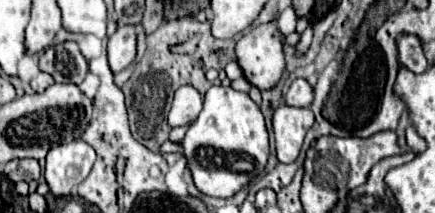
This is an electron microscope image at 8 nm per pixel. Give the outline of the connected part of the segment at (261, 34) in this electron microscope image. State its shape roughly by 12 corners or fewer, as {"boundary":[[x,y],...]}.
{"boundary":[[276,22],[236,44],[250,84],[274,88],[286,66]]}

